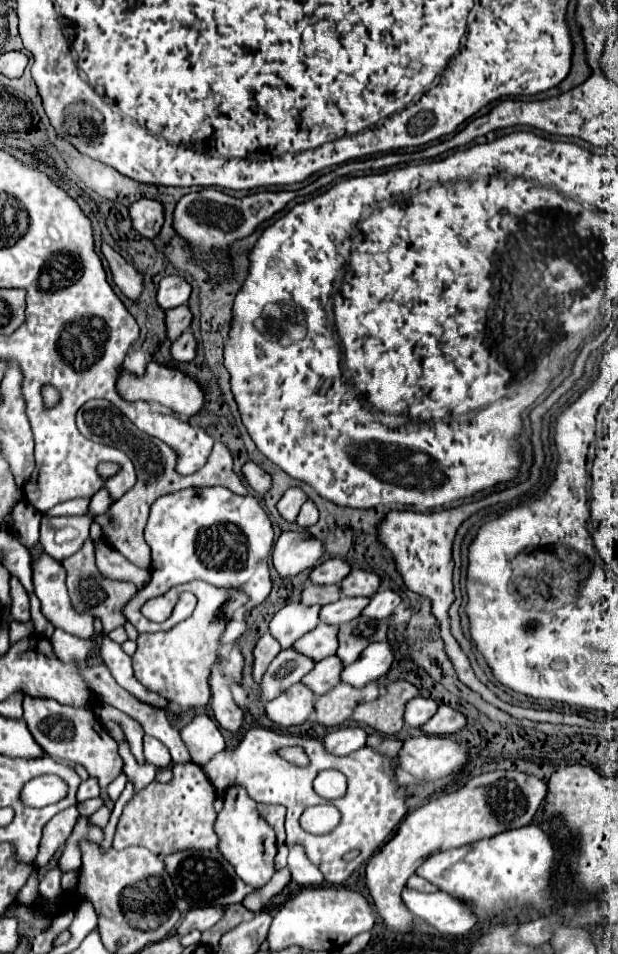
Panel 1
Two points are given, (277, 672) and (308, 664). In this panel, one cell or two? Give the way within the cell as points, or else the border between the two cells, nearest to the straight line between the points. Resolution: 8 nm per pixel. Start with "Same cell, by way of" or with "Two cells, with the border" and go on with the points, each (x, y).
Same cell, by way of (291, 665)

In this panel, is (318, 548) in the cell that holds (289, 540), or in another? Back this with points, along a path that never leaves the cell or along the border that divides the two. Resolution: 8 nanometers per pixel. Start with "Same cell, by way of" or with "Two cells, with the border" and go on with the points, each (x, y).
Same cell, by way of (302, 550)

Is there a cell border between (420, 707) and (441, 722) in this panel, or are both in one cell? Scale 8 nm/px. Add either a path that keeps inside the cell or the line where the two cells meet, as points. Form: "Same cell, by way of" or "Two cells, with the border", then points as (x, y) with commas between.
Two cells, with the border (419, 730), (435, 715), (435, 712), (438, 710), (439, 706)

